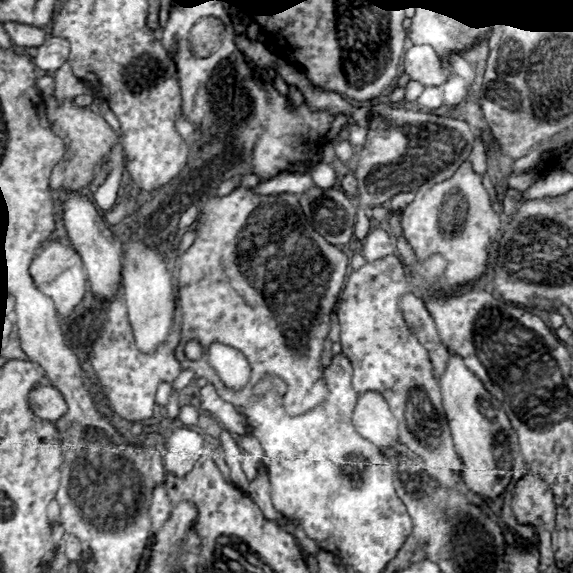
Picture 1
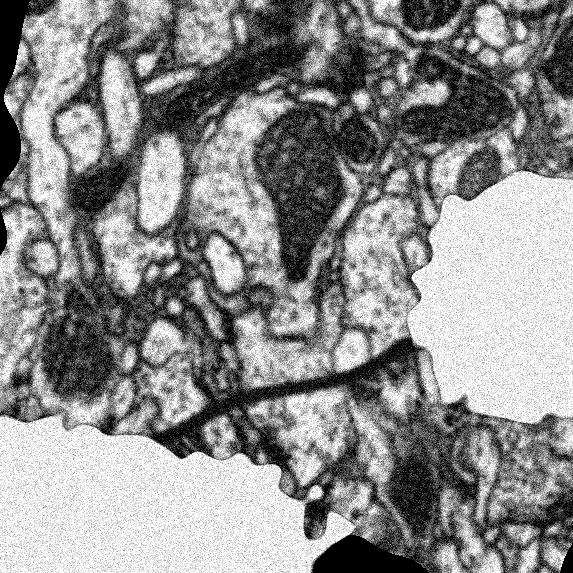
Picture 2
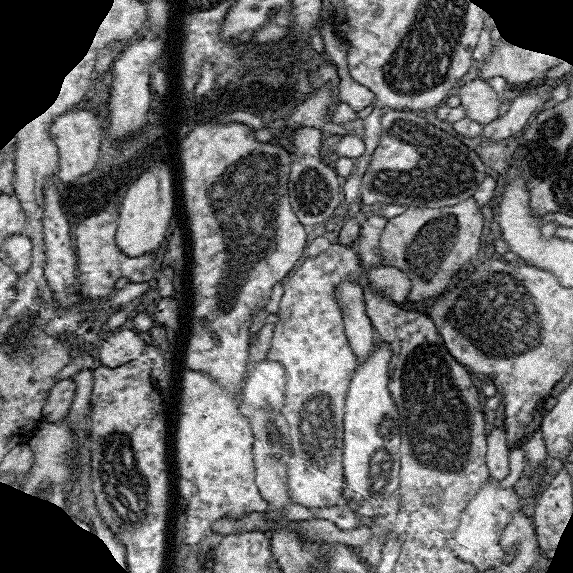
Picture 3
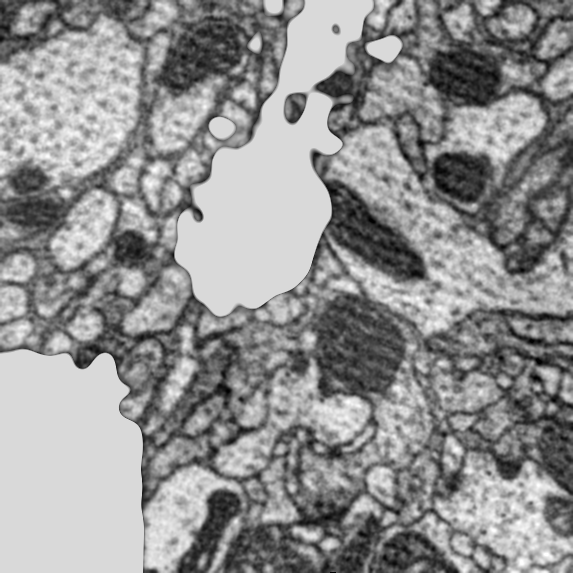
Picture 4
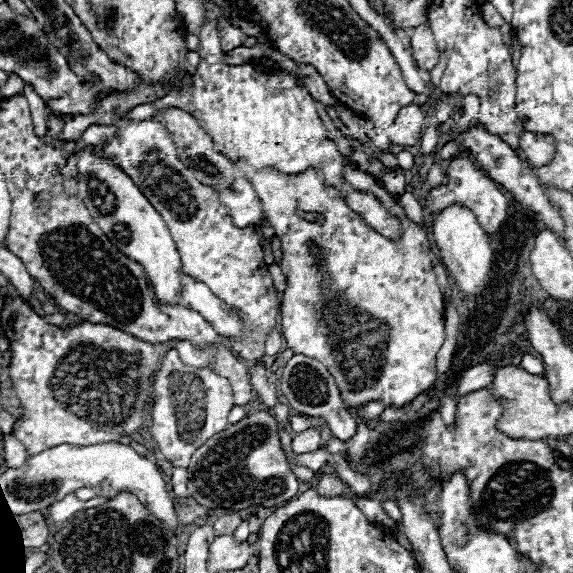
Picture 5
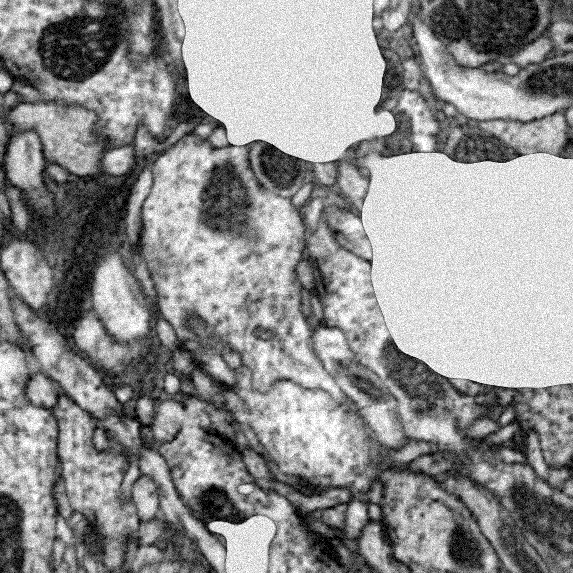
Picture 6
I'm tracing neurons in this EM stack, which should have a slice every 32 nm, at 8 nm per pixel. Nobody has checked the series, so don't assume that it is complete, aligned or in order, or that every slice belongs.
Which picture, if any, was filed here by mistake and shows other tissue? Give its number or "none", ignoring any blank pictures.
4

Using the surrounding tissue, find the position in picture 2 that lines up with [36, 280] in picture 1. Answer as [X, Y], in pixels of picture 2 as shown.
[56, 131]

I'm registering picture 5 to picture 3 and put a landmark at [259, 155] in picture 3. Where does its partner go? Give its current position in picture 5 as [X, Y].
[370, 386]

